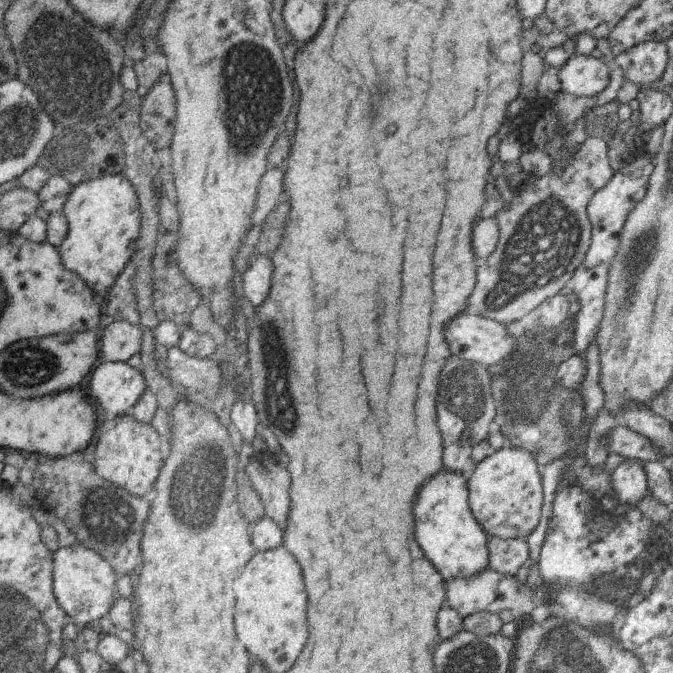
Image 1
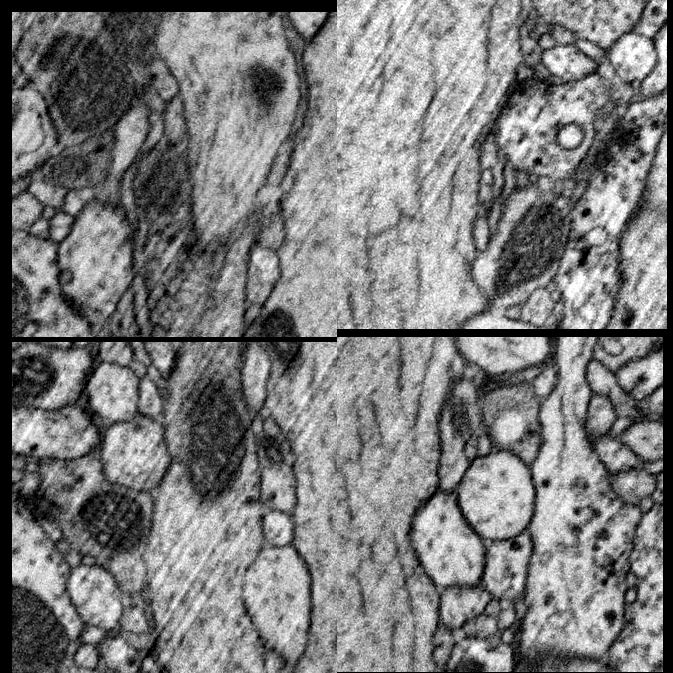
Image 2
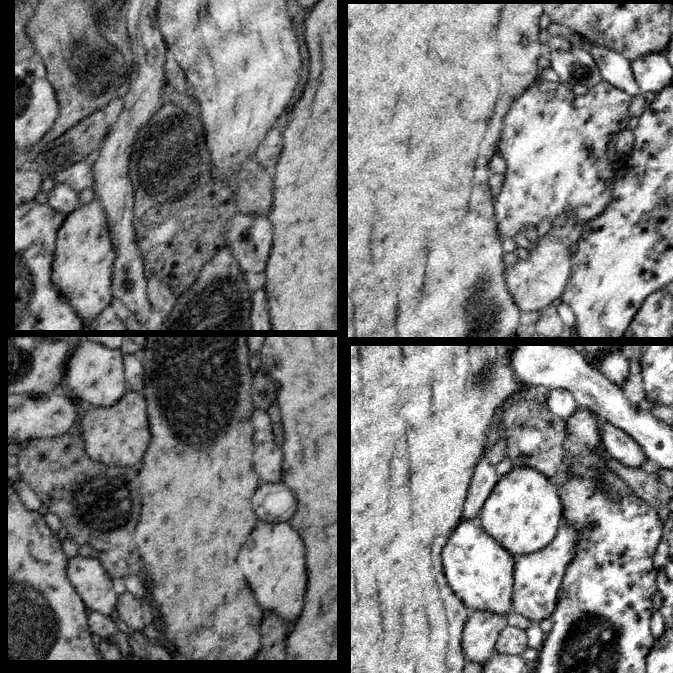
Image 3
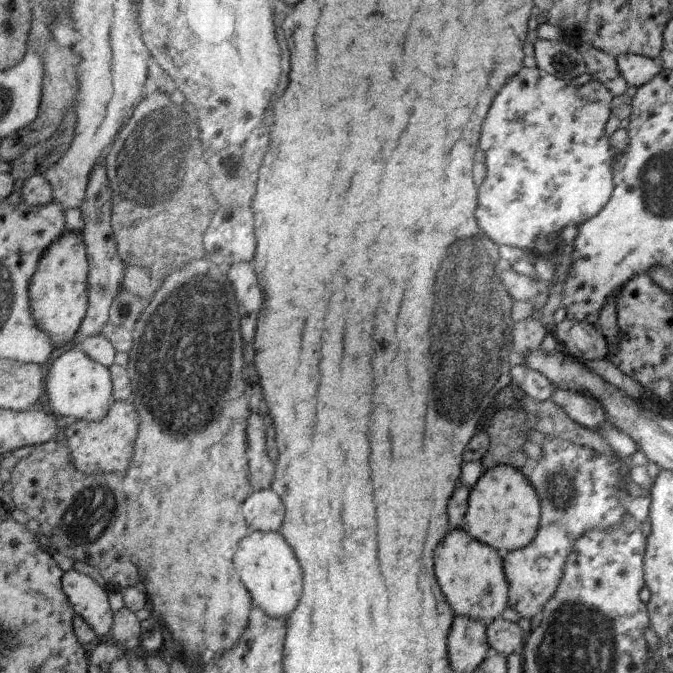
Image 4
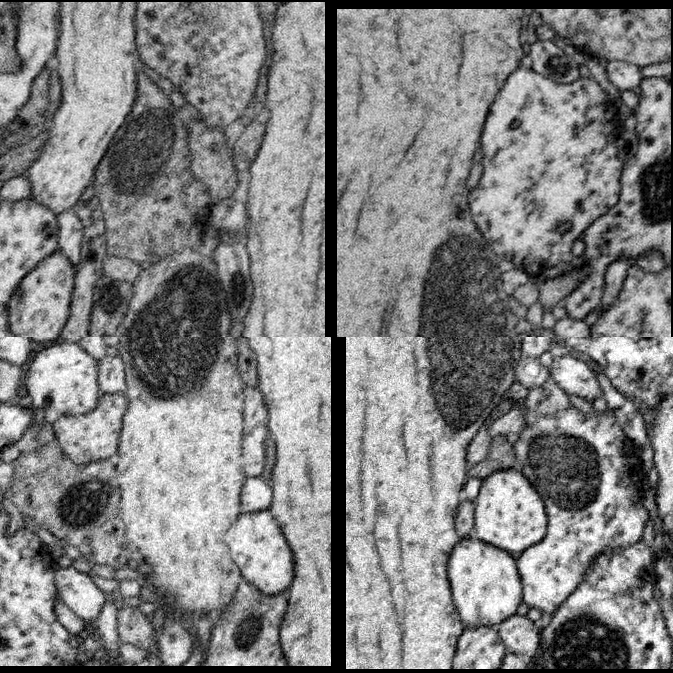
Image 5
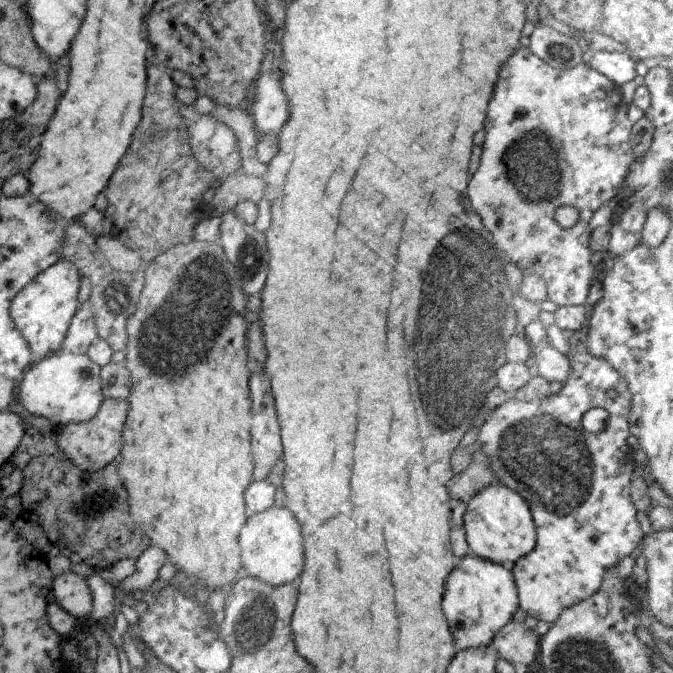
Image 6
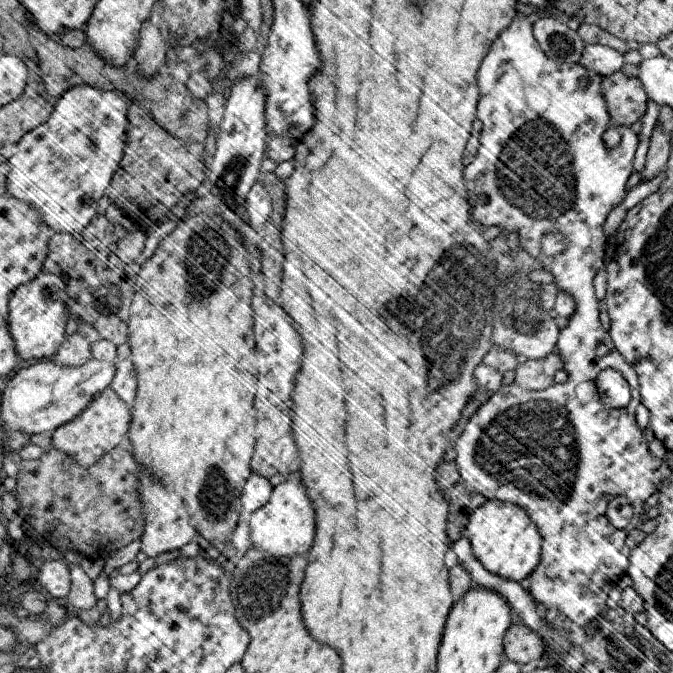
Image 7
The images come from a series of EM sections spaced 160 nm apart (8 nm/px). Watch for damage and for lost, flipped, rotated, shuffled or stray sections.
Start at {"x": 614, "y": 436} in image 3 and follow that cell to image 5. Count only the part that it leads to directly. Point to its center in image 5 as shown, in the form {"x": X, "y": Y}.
{"x": 577, "y": 379}

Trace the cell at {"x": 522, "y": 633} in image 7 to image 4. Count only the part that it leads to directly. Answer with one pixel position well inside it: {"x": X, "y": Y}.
{"x": 506, "y": 637}

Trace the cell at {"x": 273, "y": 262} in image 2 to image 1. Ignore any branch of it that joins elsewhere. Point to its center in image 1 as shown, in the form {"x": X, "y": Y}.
{"x": 257, "y": 280}

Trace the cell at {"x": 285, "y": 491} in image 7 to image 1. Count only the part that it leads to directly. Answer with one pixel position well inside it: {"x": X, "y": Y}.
{"x": 271, "y": 597}

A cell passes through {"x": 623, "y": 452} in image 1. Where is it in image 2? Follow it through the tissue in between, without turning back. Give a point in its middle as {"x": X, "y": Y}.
{"x": 652, "y": 441}

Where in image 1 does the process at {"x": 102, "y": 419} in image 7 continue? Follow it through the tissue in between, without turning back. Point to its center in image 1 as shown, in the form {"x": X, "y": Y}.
{"x": 129, "y": 454}

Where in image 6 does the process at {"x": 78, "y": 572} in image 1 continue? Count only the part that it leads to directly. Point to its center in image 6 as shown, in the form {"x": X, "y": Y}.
{"x": 73, "y": 592}

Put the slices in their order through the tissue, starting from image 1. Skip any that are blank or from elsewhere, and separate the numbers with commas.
1, 2, 3, 4, 5, 6, 7

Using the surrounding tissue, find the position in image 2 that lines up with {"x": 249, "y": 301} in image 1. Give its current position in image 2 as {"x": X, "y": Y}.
{"x": 261, "y": 312}

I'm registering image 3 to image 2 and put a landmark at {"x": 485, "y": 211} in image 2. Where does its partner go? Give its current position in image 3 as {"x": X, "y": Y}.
{"x": 503, "y": 222}

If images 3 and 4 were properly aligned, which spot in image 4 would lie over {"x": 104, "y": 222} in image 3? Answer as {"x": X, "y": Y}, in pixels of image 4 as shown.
{"x": 89, "y": 229}

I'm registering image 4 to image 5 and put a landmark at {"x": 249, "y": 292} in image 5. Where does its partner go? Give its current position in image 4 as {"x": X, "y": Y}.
{"x": 261, "y": 290}

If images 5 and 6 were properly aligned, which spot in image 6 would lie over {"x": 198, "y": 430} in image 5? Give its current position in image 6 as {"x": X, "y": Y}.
{"x": 204, "y": 437}

